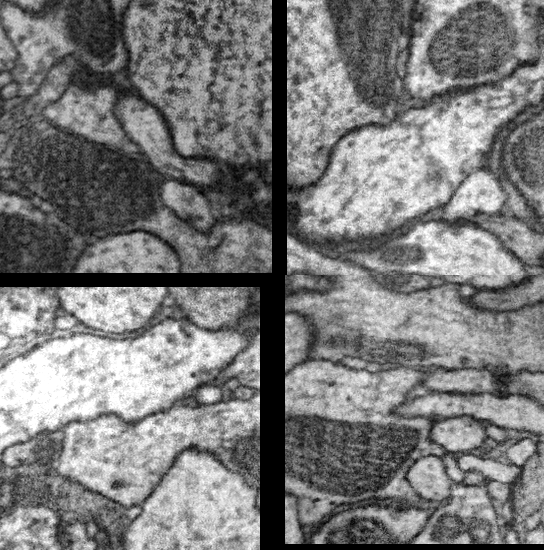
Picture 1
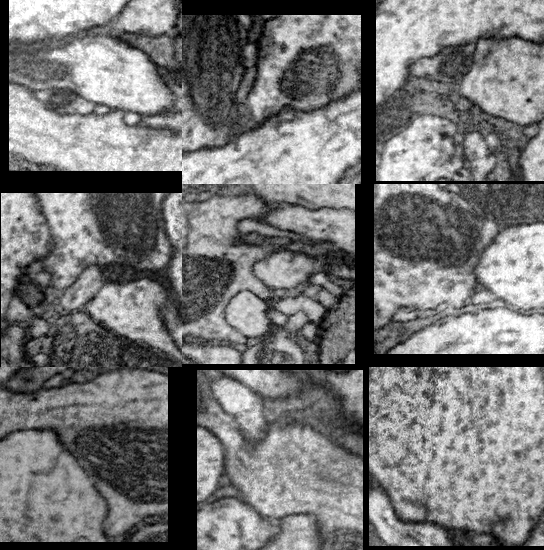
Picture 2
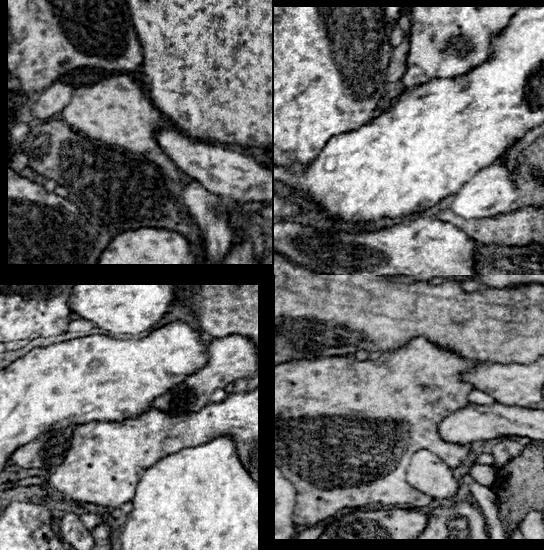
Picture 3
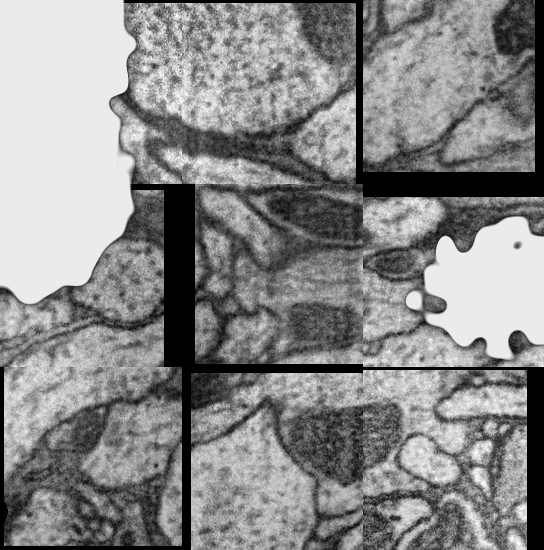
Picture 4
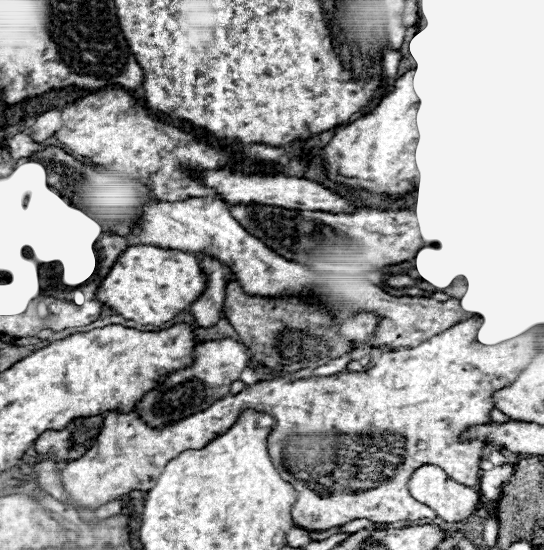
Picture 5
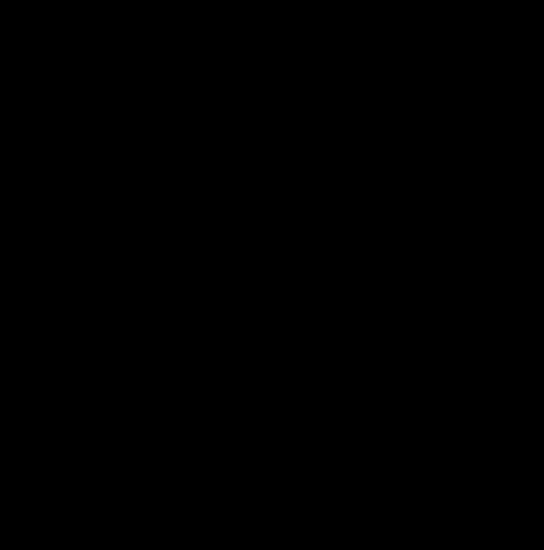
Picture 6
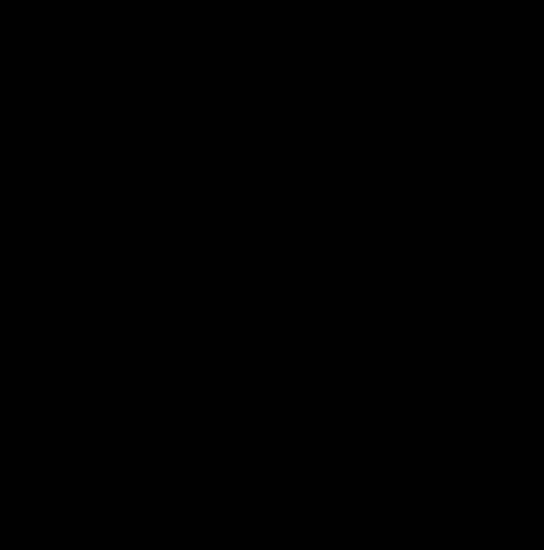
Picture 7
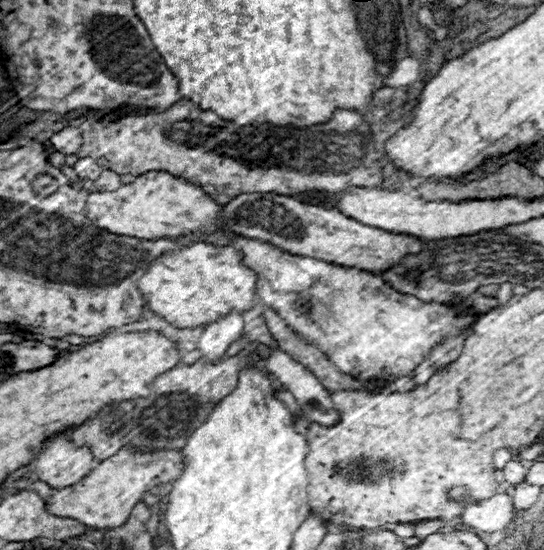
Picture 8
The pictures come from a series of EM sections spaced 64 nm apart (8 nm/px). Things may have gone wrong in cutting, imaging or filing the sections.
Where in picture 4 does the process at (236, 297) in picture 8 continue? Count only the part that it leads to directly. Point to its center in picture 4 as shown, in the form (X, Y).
(126, 280)

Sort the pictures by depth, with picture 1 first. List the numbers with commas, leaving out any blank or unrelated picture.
1, 2, 3, 4, 5, 8

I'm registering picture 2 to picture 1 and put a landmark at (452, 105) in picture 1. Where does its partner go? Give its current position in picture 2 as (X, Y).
(289, 136)

